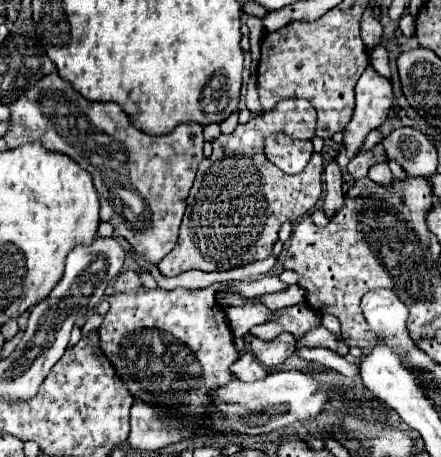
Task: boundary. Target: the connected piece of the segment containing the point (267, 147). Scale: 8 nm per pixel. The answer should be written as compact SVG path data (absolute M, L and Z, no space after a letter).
M268 136L264 140L264 152L268 160L278 166L286 174L298 174L306 168L310 154L312 154L312 144L310 142L296 142L290 140L288 136Z

